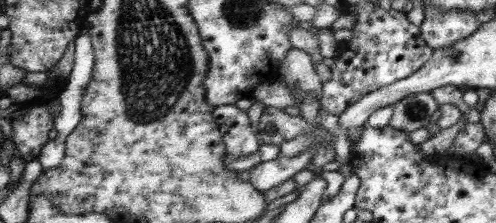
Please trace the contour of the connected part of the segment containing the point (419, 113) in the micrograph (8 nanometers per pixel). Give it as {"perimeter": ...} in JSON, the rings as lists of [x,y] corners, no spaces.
{"perimeter":[[[419,92],[404,97],[392,105],[392,117],[388,125],[408,134],[428,126],[439,105],[430,92]]]}

